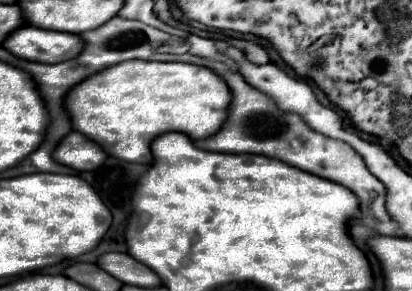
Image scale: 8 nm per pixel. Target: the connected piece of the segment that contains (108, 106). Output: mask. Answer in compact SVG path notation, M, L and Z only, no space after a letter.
M128 60L124 64L114 64L112 68L104 68L104 72L96 72L96 76L88 76L88 80L82 80L82 84L72 88L72 92L64 96L64 108L68 112L72 128L88 136L96 144L100 144L100 148L104 148L108 156L126 162L150 164L152 162L150 142L156 136L164 132L182 132L192 140L208 138L214 132L218 132L224 120L228 118L230 100L232 94L224 84L224 80L204 66L180 64L180 62Z

